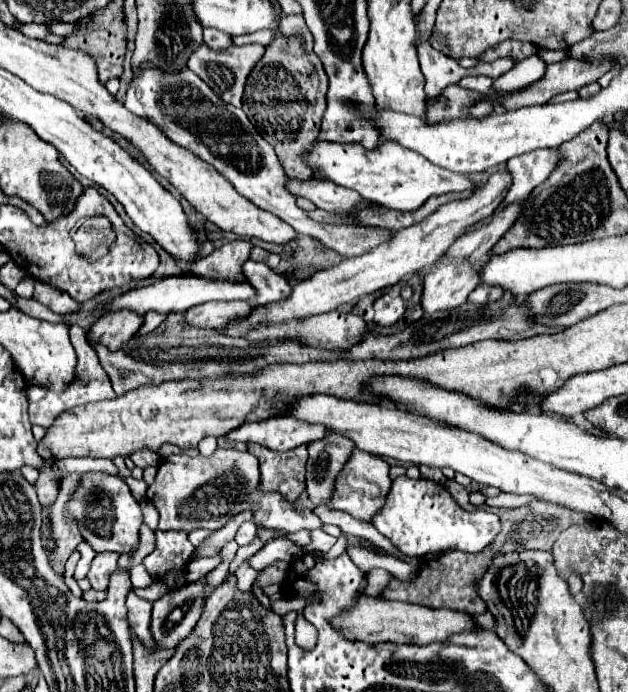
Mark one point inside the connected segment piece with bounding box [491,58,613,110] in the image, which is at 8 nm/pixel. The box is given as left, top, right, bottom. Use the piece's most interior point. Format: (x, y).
(570, 74)

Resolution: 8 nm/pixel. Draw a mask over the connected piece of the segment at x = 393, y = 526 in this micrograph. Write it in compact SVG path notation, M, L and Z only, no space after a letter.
M399 476L393 480L393 486L385 498L385 506L373 518L373 526L409 556L425 556L429 552L445 552L445 550L461 550L461 552L481 552L501 532L501 522L497 514L487 510L465 512L461 510L451 494L431 482L431 480L411 480L407 476Z

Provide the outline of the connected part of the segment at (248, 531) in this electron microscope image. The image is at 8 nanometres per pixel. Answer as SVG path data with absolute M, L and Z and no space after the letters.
M245 522L245 524L239 528L239 532L237 532L237 536L235 536L235 542L237 542L239 546L247 546L247 544L251 544L251 542L255 540L255 536L257 536L257 526L255 526L253 522Z

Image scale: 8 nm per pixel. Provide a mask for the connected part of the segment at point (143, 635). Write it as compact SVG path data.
M131 590L129 592L129 598L127 598L127 610L129 610L129 626L137 632L137 636L143 640L145 646L151 646L151 648L157 648L153 646L153 638L149 638L149 618L151 618L151 602L135 596L135 592Z

